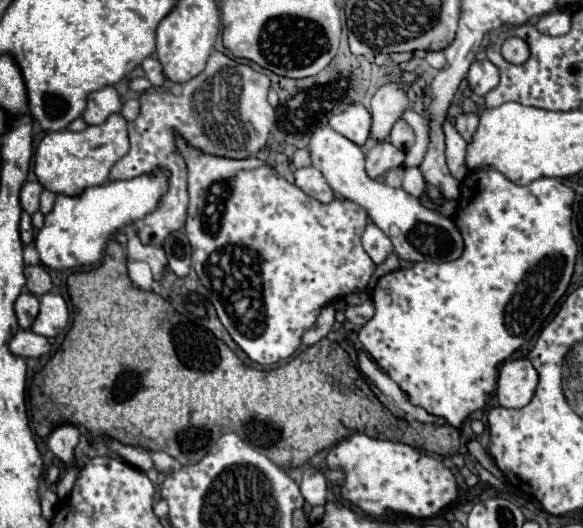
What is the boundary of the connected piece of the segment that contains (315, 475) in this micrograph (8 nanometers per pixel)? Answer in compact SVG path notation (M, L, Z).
M307 469L303 473L303 481L301 481L301 495L303 499L311 505L311 507L317 507L317 505L325 505L325 495L327 495L327 483L325 483L325 477L319 469Z

